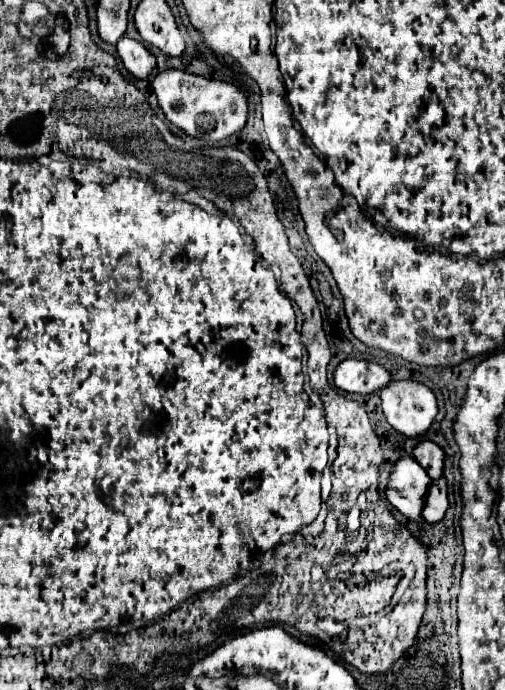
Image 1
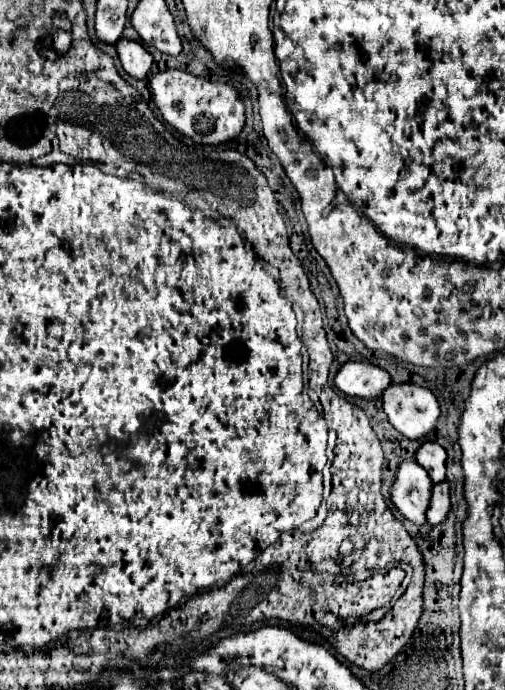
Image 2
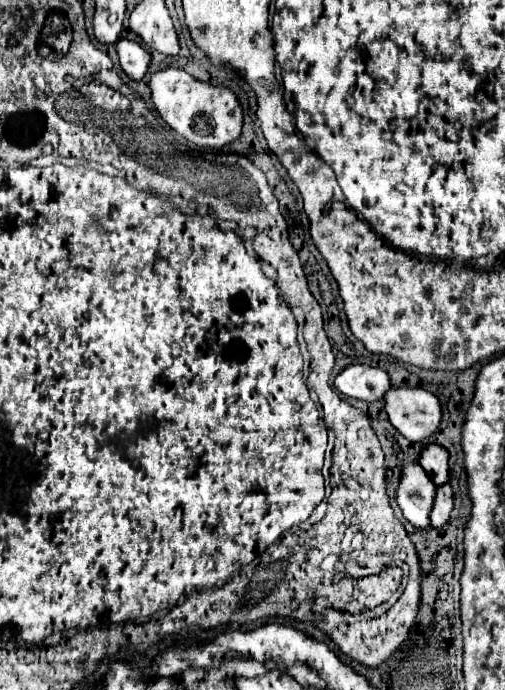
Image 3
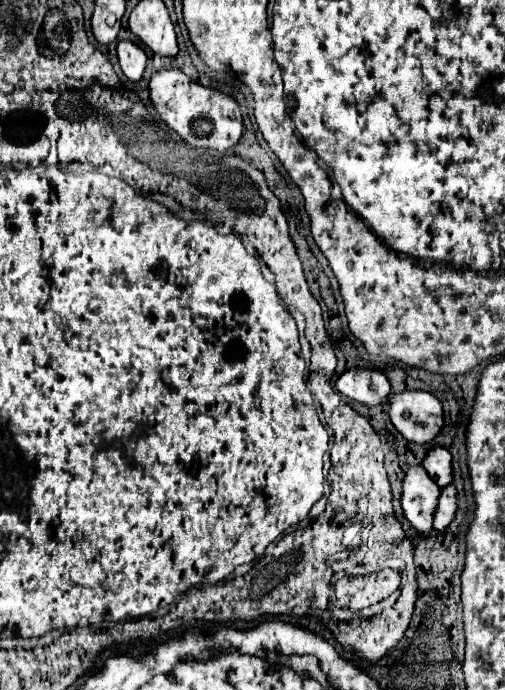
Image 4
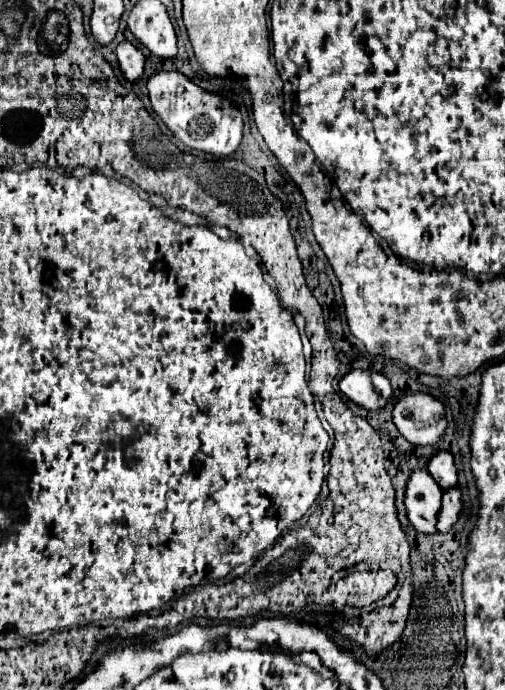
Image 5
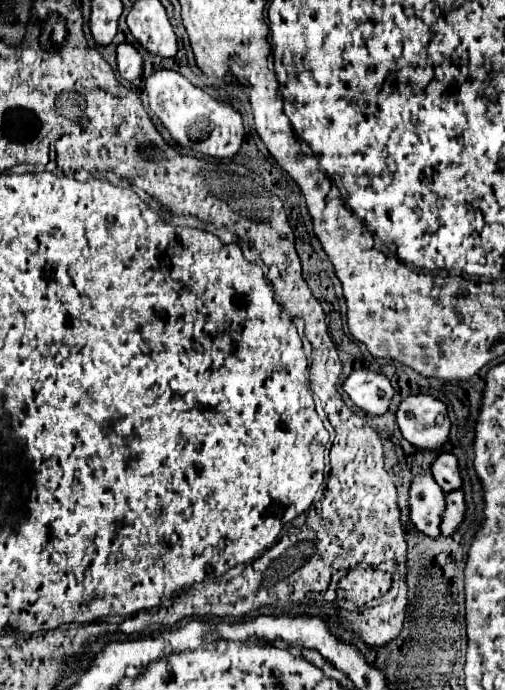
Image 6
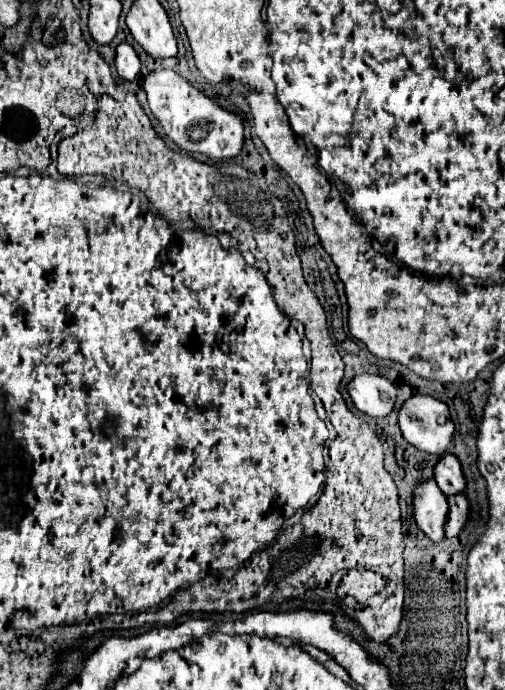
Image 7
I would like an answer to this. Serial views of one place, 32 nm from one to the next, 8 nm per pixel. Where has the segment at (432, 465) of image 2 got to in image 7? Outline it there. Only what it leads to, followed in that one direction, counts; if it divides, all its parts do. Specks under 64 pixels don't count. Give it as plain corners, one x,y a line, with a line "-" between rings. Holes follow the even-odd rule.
454,454
440,456
438,464
434,466
434,480
446,496
464,492
464,488
466,488
466,480
464,480
462,468
460,468
460,462

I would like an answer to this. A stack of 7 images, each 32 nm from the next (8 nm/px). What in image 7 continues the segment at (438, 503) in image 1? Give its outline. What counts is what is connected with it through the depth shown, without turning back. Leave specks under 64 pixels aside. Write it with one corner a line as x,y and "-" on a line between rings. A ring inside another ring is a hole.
464,494
448,496
448,520
444,524
444,536
458,536
462,526
468,522
470,504

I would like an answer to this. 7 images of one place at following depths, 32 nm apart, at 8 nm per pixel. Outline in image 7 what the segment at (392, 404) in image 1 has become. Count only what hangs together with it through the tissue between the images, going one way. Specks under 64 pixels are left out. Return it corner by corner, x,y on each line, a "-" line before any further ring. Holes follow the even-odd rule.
412,396
402,404
402,408
398,412
398,426
402,430
402,436
412,446
416,446
418,450
424,450
428,454
442,456
448,450
448,446
452,444
452,432
454,432
454,424
448,416
450,416
448,406
444,402
440,402
432,396
-
440,416
444,416
446,422
442,422

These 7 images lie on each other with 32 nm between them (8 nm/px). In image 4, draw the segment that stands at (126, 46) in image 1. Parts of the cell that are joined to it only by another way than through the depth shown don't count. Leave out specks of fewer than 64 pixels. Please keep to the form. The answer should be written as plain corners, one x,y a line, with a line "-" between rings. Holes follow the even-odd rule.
120,40
118,42
118,58
120,58
120,68
126,74
126,78
132,82
138,82
144,74
146,62
148,62
146,52
134,42

